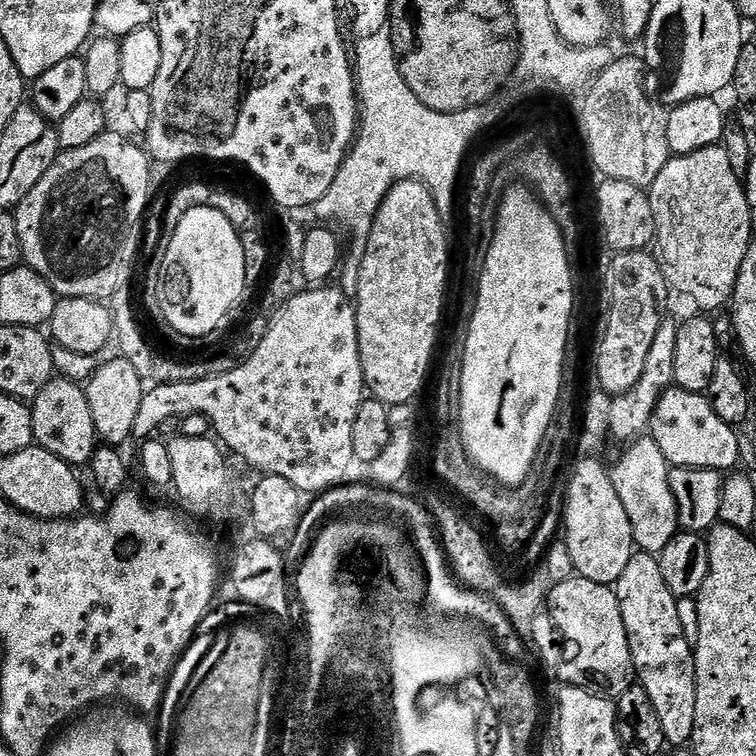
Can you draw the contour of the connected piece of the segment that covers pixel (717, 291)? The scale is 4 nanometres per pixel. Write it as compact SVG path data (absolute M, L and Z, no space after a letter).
M724 147L703 148L694 154L672 156L666 166L662 166L662 174L654 178L647 193L656 223L654 244L660 247L658 259L669 289L677 288L682 295L689 296L700 310L720 308L723 304L725 307L736 289L742 258L746 258L748 247L754 242L754 226L750 222L750 206L746 202L743 183L730 167L730 158Z

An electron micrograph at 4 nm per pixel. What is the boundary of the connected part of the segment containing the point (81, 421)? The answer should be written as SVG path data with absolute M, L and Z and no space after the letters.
M53 378L36 399L31 401L34 441L37 445L52 451L58 458L76 468L91 463L98 447L98 437L90 418L90 402L87 391L77 381Z

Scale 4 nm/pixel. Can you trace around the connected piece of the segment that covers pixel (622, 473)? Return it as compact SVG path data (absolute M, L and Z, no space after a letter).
M645 434L625 448L628 449L621 454L620 461L610 468L614 490L618 490L618 498L622 498L622 507L630 518L637 549L658 554L681 531L678 502L674 502L674 490L670 490L670 465L651 435Z

